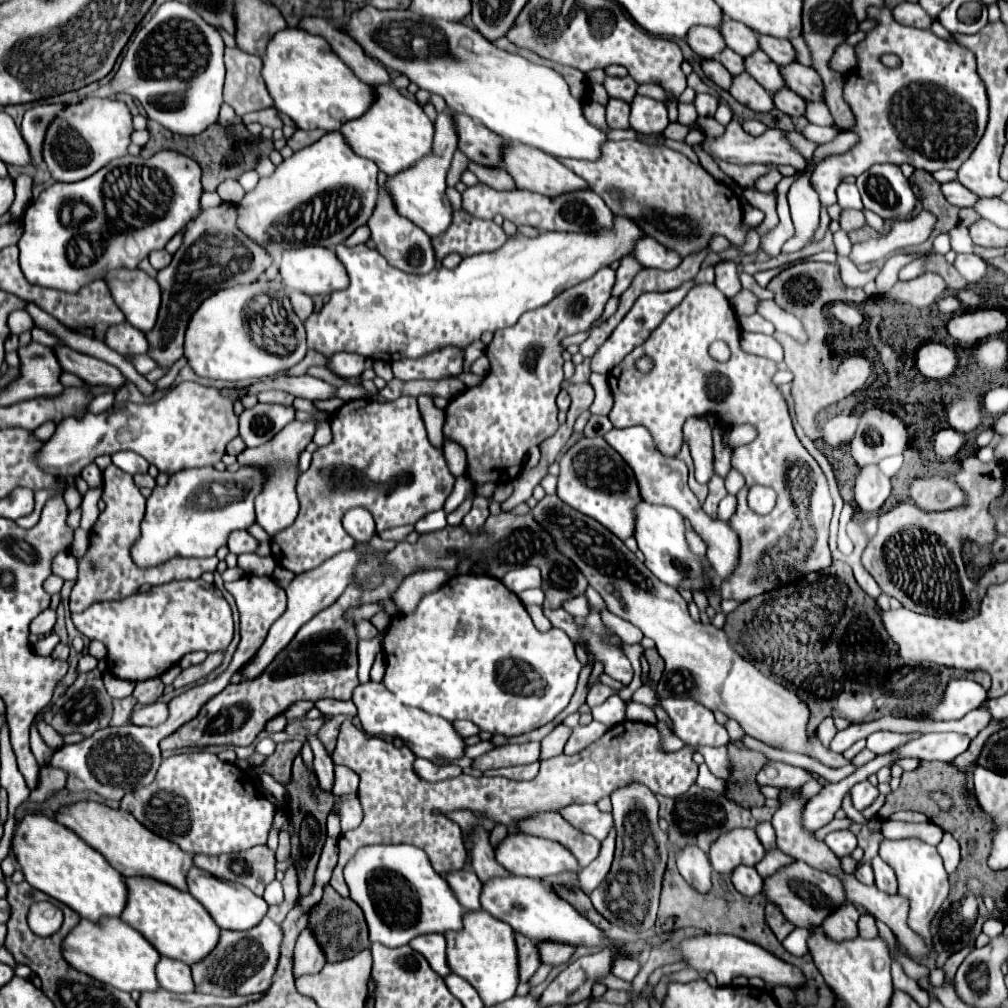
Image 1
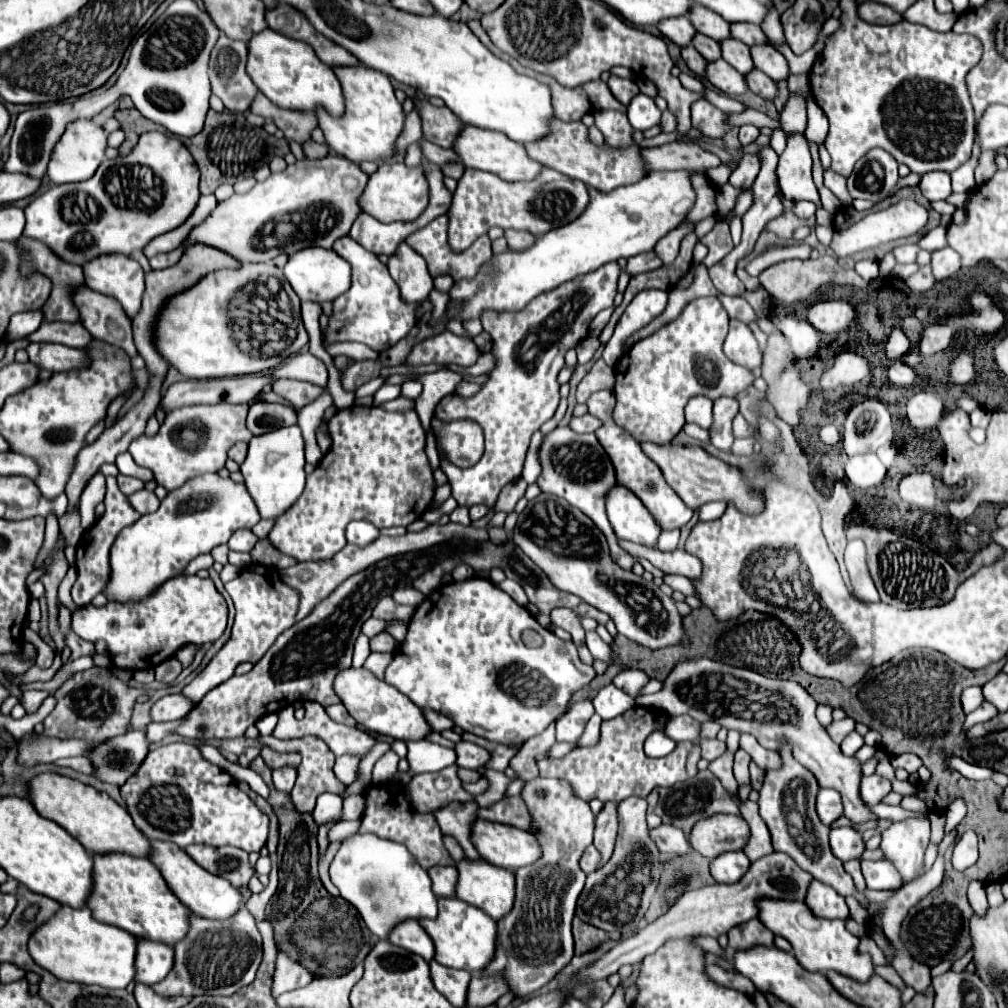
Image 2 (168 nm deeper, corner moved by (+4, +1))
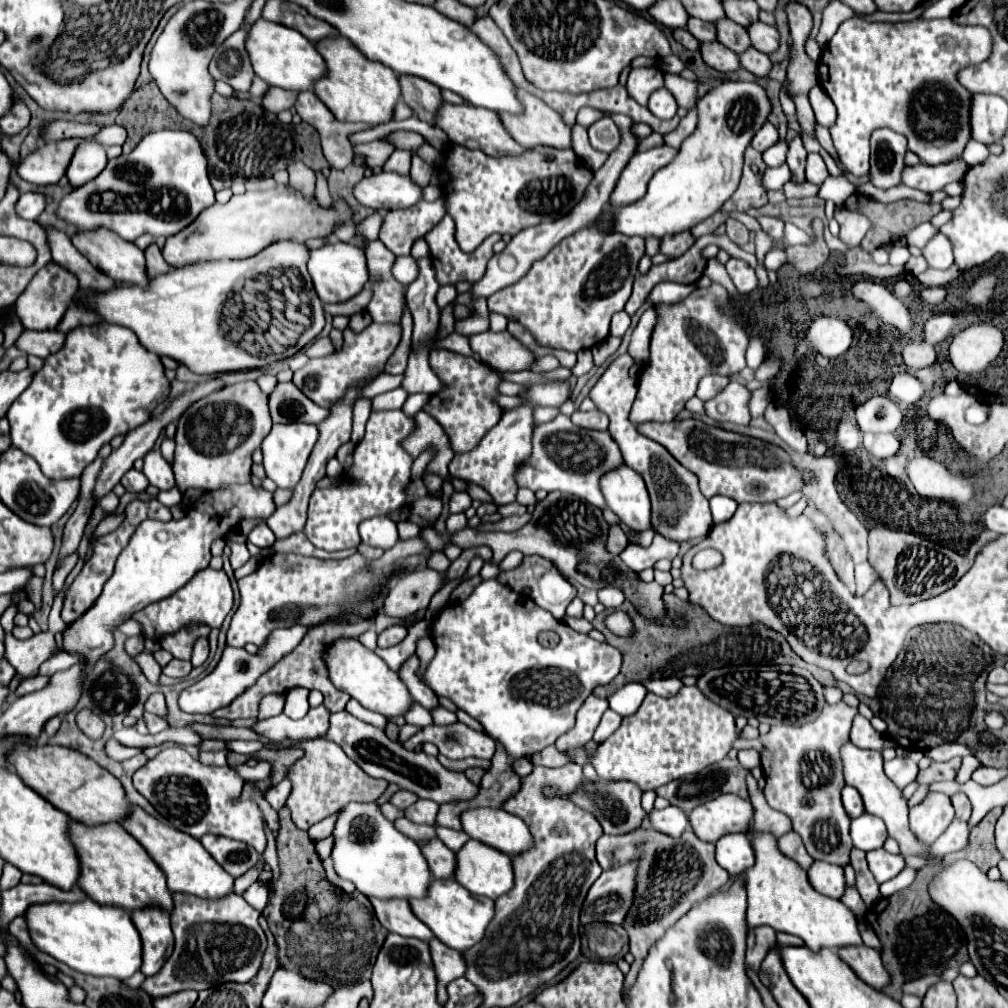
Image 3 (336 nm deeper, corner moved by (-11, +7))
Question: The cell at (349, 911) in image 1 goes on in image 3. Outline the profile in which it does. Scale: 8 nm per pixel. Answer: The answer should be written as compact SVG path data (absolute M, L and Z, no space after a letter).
M282 807L278 813L280 833L276 841L282 877L262 915L266 915L276 937L280 965L324 981L330 987L370 979L376 955L388 931L374 917L372 903L366 895L358 891L344 893L324 877L324 867L316 853L316 841L308 837L308 831L294 825L288 807Z

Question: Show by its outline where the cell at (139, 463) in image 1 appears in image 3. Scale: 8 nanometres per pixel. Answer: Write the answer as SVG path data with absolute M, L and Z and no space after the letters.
M148 451L144 455L144 475L148 477L150 485L156 485L158 489L170 489L174 485L174 473L172 465L162 457L160 451Z

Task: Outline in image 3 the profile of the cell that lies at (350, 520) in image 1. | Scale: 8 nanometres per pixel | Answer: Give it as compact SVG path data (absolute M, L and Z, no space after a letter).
M390 517L366 519L360 523L360 537L362 537L362 543L366 543L366 545L390 549L398 541L396 523Z

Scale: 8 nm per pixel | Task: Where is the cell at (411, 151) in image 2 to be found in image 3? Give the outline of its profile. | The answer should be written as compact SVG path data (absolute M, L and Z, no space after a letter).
M414 155L414 157L412 157L412 169L410 169L410 173L412 173L412 177L414 177L416 181L420 181L422 187L426 187L428 181L430 181L432 167L430 167L424 159L420 159L418 155Z

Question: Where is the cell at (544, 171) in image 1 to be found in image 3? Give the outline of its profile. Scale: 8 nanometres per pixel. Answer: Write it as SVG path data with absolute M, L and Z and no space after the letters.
M446 103L440 109L436 125L442 127L448 133L452 143L462 145L466 149L478 149L478 151L482 151L486 155L492 155L492 157L520 155L520 153L526 151L520 143L516 143L512 139L512 135L508 135L508 131L504 129L504 123L502 123L502 119L496 111L476 109L474 105L450 105L450 103Z

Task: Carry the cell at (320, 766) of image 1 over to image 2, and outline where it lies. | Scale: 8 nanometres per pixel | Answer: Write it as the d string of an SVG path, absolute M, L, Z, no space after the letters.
M325 793L317 799L317 807L313 811L313 819L317 825L329 825L341 821L341 809L343 809L343 799L333 793Z

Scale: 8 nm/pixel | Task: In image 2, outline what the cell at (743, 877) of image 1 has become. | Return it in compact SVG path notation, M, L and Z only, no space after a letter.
M727 851L711 859L709 871L717 883L735 883L745 875L751 861L745 857L743 851Z

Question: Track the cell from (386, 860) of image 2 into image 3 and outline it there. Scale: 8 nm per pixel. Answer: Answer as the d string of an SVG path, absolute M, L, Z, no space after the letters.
M348 803L336 821L334 837L336 841L332 849L332 859L334 859L336 873L342 879L352 881L356 889L366 897L376 897L376 899L424 899L426 897L428 887L432 883L428 861L424 859L420 847L410 837L394 829L394 825L382 817L376 803Z

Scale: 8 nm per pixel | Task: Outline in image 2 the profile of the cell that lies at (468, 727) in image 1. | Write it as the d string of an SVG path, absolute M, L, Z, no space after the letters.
M425 707L425 709L421 709L421 711L423 711L423 717L425 717L425 721L429 723L431 729L435 729L435 731L441 733L443 729L451 729L451 727L453 727L453 721L447 719L445 715L437 713L437 711L433 711L433 709L429 709L429 707Z

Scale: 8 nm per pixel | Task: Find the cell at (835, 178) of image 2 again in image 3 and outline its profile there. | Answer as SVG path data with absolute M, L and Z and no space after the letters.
M816 125L816 137L818 137L820 145L830 153L830 157L834 157L834 161L840 161L840 157L838 157L838 153L836 153L836 147L832 145L832 137L830 137L828 129L824 129L824 127Z

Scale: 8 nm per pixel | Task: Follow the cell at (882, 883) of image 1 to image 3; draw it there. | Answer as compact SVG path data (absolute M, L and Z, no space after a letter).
M884 849L870 851L866 855L866 859L868 859L868 865L870 865L870 869L872 869L878 883L894 879L906 867L902 855L892 855L892 853L884 851Z

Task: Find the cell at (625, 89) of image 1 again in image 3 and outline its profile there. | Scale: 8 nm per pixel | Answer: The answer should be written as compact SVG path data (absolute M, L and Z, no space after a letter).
M642 67L642 69L632 69L630 71L626 89L628 89L632 99L636 99L640 105L646 105L650 93L660 89L662 85L664 85L662 71L658 71L654 67Z

